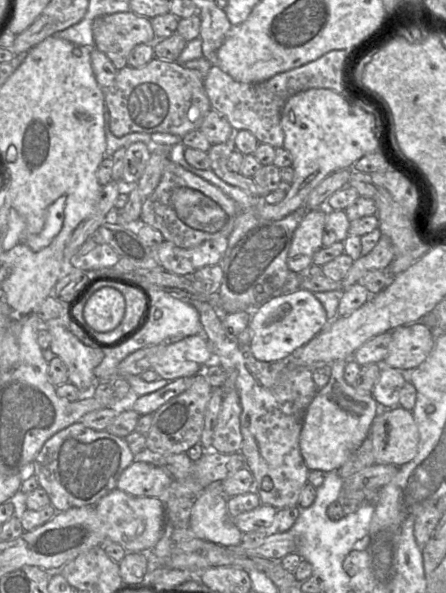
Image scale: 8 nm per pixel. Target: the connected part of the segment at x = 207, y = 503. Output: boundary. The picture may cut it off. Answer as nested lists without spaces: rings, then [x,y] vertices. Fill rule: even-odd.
[[[212,482],[197,496],[190,516],[190,528],[197,538],[224,547],[233,547],[241,543],[243,533],[229,514],[227,499],[221,490],[221,482]]]

